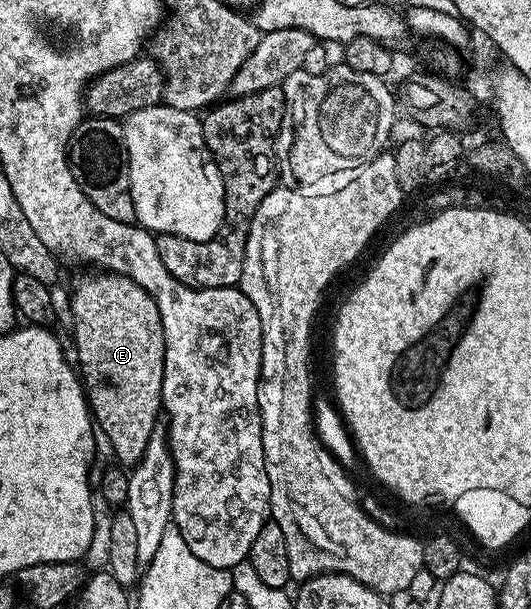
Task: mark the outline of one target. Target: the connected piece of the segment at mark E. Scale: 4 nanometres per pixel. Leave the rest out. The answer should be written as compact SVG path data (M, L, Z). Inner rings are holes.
M90 273L94 274L80 279L70 296L77 365L88 383L90 412L101 437L106 437L123 467L133 468L144 456L163 413L164 324L156 300L140 284L123 274Z

